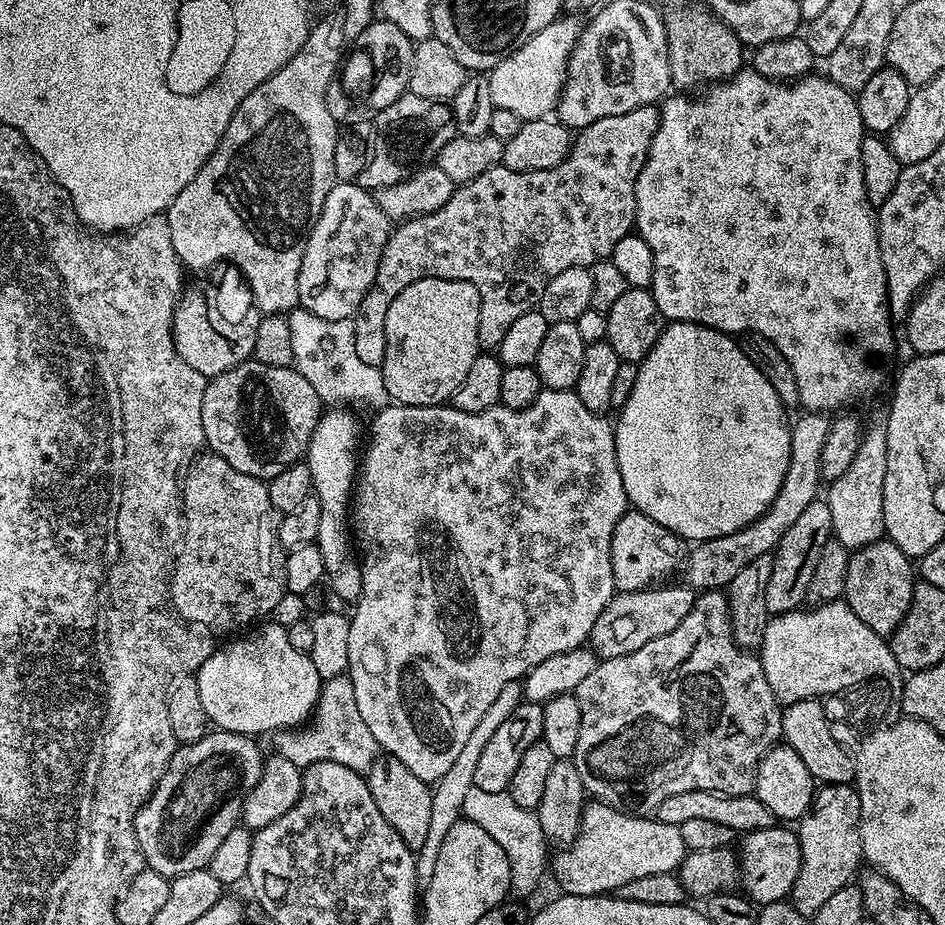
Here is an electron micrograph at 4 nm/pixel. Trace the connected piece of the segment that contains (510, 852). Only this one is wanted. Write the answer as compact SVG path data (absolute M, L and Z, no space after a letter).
M475 785L468 790L462 810L463 817L481 826L506 854L510 862L511 891L520 896L532 893L539 886L544 868L546 872L548 866L548 846L536 812L519 806L507 792L479 790Z

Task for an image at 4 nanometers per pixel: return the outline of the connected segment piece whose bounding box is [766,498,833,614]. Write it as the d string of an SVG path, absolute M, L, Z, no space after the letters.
M817 498L810 502L810 506L806 506L798 522L794 522L794 526L782 534L782 542L772 556L770 578L766 582L766 610L769 614L797 611L807 601L810 578L814 578L814 566L818 566L822 546L826 546L830 539L833 539L830 506L827 499Z

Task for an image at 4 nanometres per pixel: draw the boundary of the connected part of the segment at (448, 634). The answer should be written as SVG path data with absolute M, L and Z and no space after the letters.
M541 390L538 398L525 408L506 408L497 406L487 408L481 412L463 412L451 406L437 406L435 408L419 408L418 406L406 406L405 404L393 403L385 406L375 413L372 420L372 441L363 449L358 460L358 471L354 481L354 491L350 504L350 524L358 535L364 539L364 548L368 553L362 556L362 594L359 600L355 601L356 613L351 613L350 636L349 636L349 662L346 675L352 679L354 686L354 698L358 698L358 710L362 713L362 722L366 722L370 734L374 734L377 745L387 755L398 758L410 774L419 780L437 782L449 770L450 766L457 761L462 746L469 741L469 735L473 733L474 726L481 721L482 714L491 705L494 698L502 691L502 686L511 680L521 680L528 675L530 669L538 666L538 662L546 662L546 658L554 658L554 654L562 654L566 650L579 648L591 637L594 630L594 622L598 622L598 614L616 595L616 583L614 582L614 566L610 566L610 538L614 538L614 526L618 526L618 518L629 511L628 495L626 486L622 486L622 474L618 470L618 454L614 446L616 429L611 419L603 415L586 410L582 406L582 398L576 396L575 391L554 390L553 392Z

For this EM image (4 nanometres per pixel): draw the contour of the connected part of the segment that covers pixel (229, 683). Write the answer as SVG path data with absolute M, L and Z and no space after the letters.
M268 620L246 633L242 638L212 653L200 666L195 682L201 695L209 721L219 730L242 733L245 736L259 736L264 732L303 725L315 711L320 696L320 678L307 653L295 650L290 643L287 627Z

